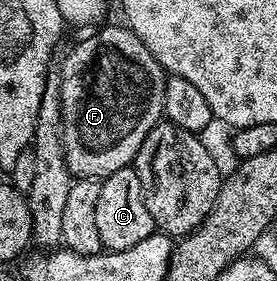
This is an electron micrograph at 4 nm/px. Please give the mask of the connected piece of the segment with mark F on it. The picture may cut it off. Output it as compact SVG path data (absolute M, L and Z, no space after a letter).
M127 26L96 29L94 36L81 40L61 64L61 145L74 178L104 178L115 170L128 168L137 156L143 138L162 119L166 77L161 64Z

